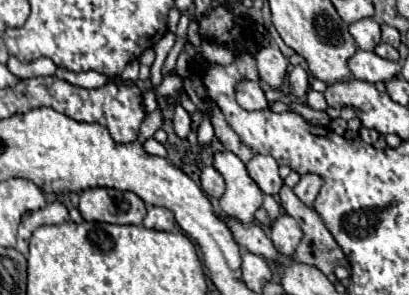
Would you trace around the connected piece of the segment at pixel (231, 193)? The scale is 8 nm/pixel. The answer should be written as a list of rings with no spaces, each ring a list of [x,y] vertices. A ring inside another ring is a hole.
[[[217,152],[213,166],[223,174],[227,184],[225,194],[219,198],[221,210],[243,224],[251,224],[255,212],[261,208],[263,192],[249,178],[245,164],[231,152]]]

